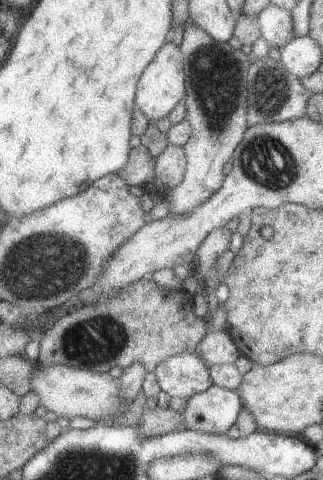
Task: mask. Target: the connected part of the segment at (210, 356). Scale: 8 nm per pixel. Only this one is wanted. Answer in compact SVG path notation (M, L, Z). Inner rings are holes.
M215 328L200 346L199 355L209 365L236 364L241 357L241 349L237 346L234 336L223 329Z

